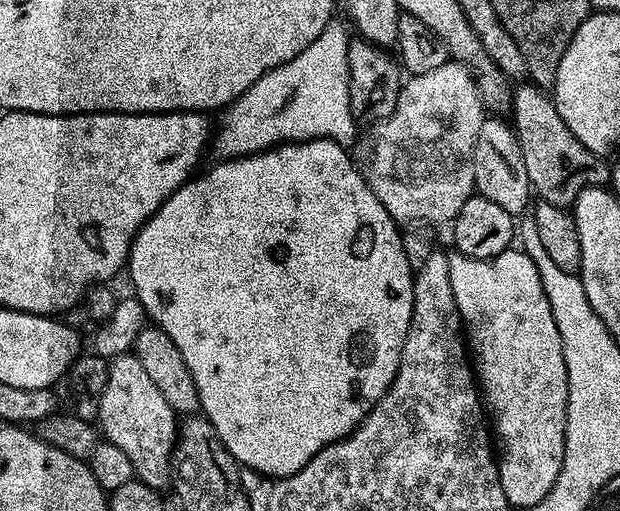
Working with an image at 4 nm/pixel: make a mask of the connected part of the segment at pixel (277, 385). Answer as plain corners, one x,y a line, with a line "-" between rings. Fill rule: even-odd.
299,140
299,141
297,141
297,142
295,142
295,143
293,143
293,144
278,144
278,145
277,145
277,146
276,146
276,147
275,147
275,148
268,148
268,149
266,149
266,151
265,151
265,152
257,152
257,153
256,153
256,154
252,154
252,155
251,155
251,156
235,156
235,157
233,157
233,158
226,158
226,159
223,159
223,160
222,160
222,161
221,161
221,162
218,162
218,163
222,163
222,164
218,164
218,165
216,165
216,166
215,166
215,168
210,168
210,169
208,169
208,170
207,170
207,172
206,172
206,173
204,173
204,174
203,174
203,176
198,176
198,175
195,175
195,176
194,176
194,177
193,177
193,178
191,178
191,179
189,179
189,180
187,180
187,181
186,181
186,183
184,183
184,184
182,184
182,185
181,185
181,186
180,186
180,187
179,187
179,188
177,188
177,190
176,190
176,191
175,191
175,192
173,192
173,194
171,194
171,195
170,195
170,196
169,196
169,197
168,197
168,199
167,199
167,200
165,200
165,201
164,201
164,203
162,203
162,205
160,205
160,206
159,206
159,208
157,208
157,210
156,210
156,211
154,211
154,213
153,213
153,214
151,214
151,215
150,215
150,216
149,216
149,218
148,218
148,219
147,219
147,220
146,220
146,222
145,222
145,224
143,224
143,225
142,225
142,227
141,227
141,228
139,228
139,230
138,230
138,232
137,232
137,233
136,233
136,235
135,235
135,236
134,236
134,240
133,240
133,241
132,241
132,242
131,242
131,243
130,243
130,254
129,254
129,257
128,257
128,273
129,273
129,272
130,272
130,280
131,280
131,282
132,282
132,283
134,283
134,290
132,290
132,292
133,292
133,295
134,295
134,296
135,296
135,297
137,297
137,299
138,299
138,300
139,300
139,302
140,302
140,303
142,303
142,305
143,305
143,307
144,307
144,308
145,308
145,309
146,309
146,315
147,315
147,317
149,317
149,319
150,319
150,320
151,320
151,321
153,321
153,323
154,323
154,324
155,324
155,325
157,325
157,327
159,327
159,328
161,328
161,329
162,329
162,331
163,331
163,332
167,332
167,333
168,333
168,334
169,334
169,335
170,335
170,337
171,337
171,338
173,338
173,339
174,339
174,343
175,343
175,344
177,344
177,345
179,345
179,346
181,346
181,350
182,350
182,354
183,354
183,356
185,356
185,357
187,357
187,358
190,358
190,357
193,357
193,356
192,356
192,354
193,354
193,352
194,352
194,348
193,348
193,346
192,346
192,345
190,345
190,344
194,344
194,343
198,343
198,344
199,344
199,348
198,348
198,352
199,352
199,354
200,354
200,355
202,355
202,356
198,356
198,357
196,357
196,358
195,358
195,360
193,360
193,358
190,358
190,359
187,359
187,362
186,362
186,365
187,365
187,366
188,366
188,370
189,370
189,371
190,371
190,373
192,373
192,374
193,374
193,375
194,375
194,380
195,380
195,381
196,381
196,382
197,382
197,383
198,383
198,403
199,403
199,405
200,405
200,408
201,408
201,411
202,411
202,412
203,412
203,413
204,413
204,415
205,415
205,417
206,417
206,419
207,419
207,420
209,420
209,422
210,422
210,425
211,425
211,426
213,426
213,428
214,428
214,429
215,429
215,430
216,430
216,434
217,434
217,435
218,435
218,437
219,437
219,438
220,438
220,442
221,442
221,443
222,443
222,445
223,445
223,446
224,446
224,447
225,447
225,448
227,448
227,449
228,449
228,450
229,450
229,451
230,451
230,453
231,453
231,454
232,454
232,458
233,458
233,459
234,459
234,460
236,460
236,461
238,461
238,463
239,463
239,465
241,465
241,467
243,467
243,468
251,468
251,469
252,469
252,470
256,470
256,471
257,471
257,472
259,472
259,473
260,473
260,474
264,474
264,475
265,475
265,476
268,476
268,477
271,477
271,478
281,478
281,477
284,477
284,476
291,476
291,475
292,475
292,474
296,474
296,473
297,473
297,472
298,472
298,471
300,471
300,470
301,470
301,469
302,469
302,468
303,468
303,466
304,466
304,465
306,465
306,463
308,463
308,461
309,461
309,460
311,460
311,459
312,459
312,458
313,458
313,456
314,456
314,455
315,455
315,454
316,454
316,453
318,453
318,452
319,452
319,451
320,451
320,450
324,450
324,449
325,449
325,448
326,448
326,447
327,447
327,446
329,446
329,445
330,445
330,444
335,444
335,443
336,443
336,442
337,442
337,441
338,441
338,440
342,440
342,439
343,439
343,438
344,438
344,437
346,437
346,436
348,436
348,435
350,435
350,433
351,433
351,432
353,432
353,431
354,431
354,429
355,429
355,428
357,428
357,427
358,427
358,423
360,423
360,422
361,422
361,420
362,420
362,419
364,419
364,418
365,418
365,416
367,416
367,414
369,414
369,413
370,413
370,411
371,411
371,410
373,410
373,408
374,408
374,407
375,407
375,406
377,406
377,404
378,404
378,403
379,403
379,402
380,402
380,398
384,398
384,394
385,394
385,393
386,393
386,392
387,392
387,390
388,390
388,389
390,389
390,387
391,387
391,386
392,386
392,382
393,382
393,381
394,381
394,379
395,379
395,378
396,378
396,374
397,374
397,373
398,373
398,367
399,367
399,366
400,366
400,354
401,354
401,353
402,353
402,351
403,351
403,350
404,350
404,342
405,342
405,341
406,341
406,335
407,335
407,334
408,334
408,330
409,330
409,329
410,329
410,323
411,323
411,322
412,322
412,314
413,314
413,313
414,313
414,272
413,272
413,271
412,271
412,270
411,270
411,269
410,269
410,267
409,267
409,266
408,266
408,258
407,258
407,257
406,257
406,255
405,255
405,254
404,254
404,246
403,246
403,245
402,245
402,233
401,233
401,231
400,231
400,228
399,228
399,225
397,225
397,224
395,224
395,223
394,223
394,220
393,220
393,219
392,219
392,218
391,218
391,217
390,217
390,215
389,215
389,214
388,214
388,210
384,210
384,202
380,202
380,198
376,198
376,194
372,194
372,190
371,190
371,189
370,189
370,187
369,187
369,186
368,186
368,182
367,182
367,181
366,181
366,179
365,179
365,178
363,178
363,176
362,176
362,169
361,169
361,168
359,168
359,167
358,167
358,165
357,165
357,163
356,163
356,160
355,160
355,157
354,157
354,156
353,156
353,155
351,155
351,153
350,153
350,156
349,156
349,154
348,154
348,153
346,153
346,152
349,152
349,151
347,151
347,149
346,149
346,148
345,148
345,147
343,147
343,145
341,145
341,144
338,144
338,143
337,143
337,142
336,142
336,141
334,141
334,140
-
185,308
186,308
186,312
187,312
187,314
188,314
188,315
190,315
190,316
194,316
194,315
195,315
195,316
194,316
194,332
193,332
193,330
192,330
192,329
190,329
190,328
185,328
185,326
184,326
184,325
182,325
182,324
181,324
181,322
180,322
180,321
178,321
178,320
177,320
177,318
176,318
176,317
174,317
174,316
178,316
178,315
180,315
180,314
181,314
181,312
182,312
182,311
184,311
184,310
185,310

